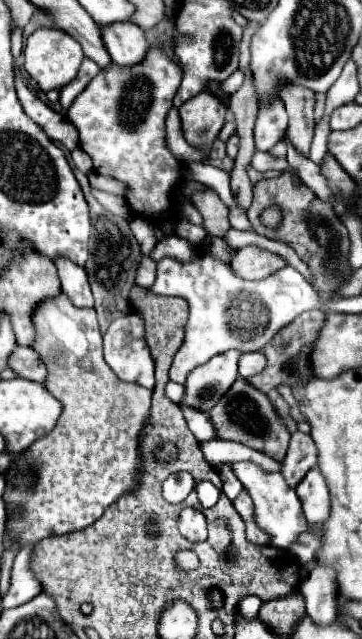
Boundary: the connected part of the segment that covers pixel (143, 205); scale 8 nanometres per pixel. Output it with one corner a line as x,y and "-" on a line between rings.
151,45
137,65
103,67
85,91
73,101
65,117
79,131
81,149
93,159
99,175
109,175
127,187
129,209
151,225
167,223
171,231
193,245
203,243
205,229
193,225
173,199
173,191
183,179
183,165
173,157
165,141
165,115
173,107
183,69
163,47

